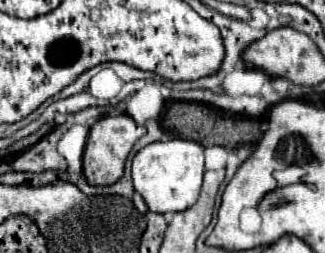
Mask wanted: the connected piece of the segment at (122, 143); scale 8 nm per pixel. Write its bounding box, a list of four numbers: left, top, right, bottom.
[82,114,146,186]

